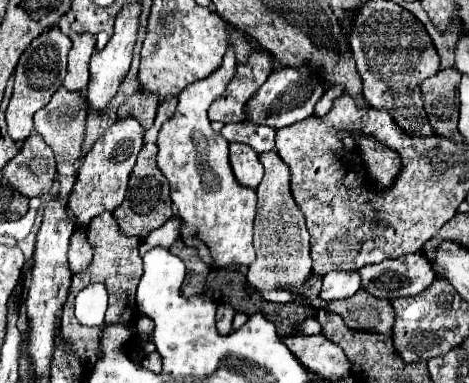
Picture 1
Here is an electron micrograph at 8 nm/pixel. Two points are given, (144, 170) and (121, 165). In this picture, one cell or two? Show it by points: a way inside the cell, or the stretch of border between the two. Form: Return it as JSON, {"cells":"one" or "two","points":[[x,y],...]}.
{"cells":"two","points":[[113,212],[124,201],[130,174],[132,173],[134,166],[136,165],[138,154],[140,153],[140,150],[144,147],[145,143]]}

